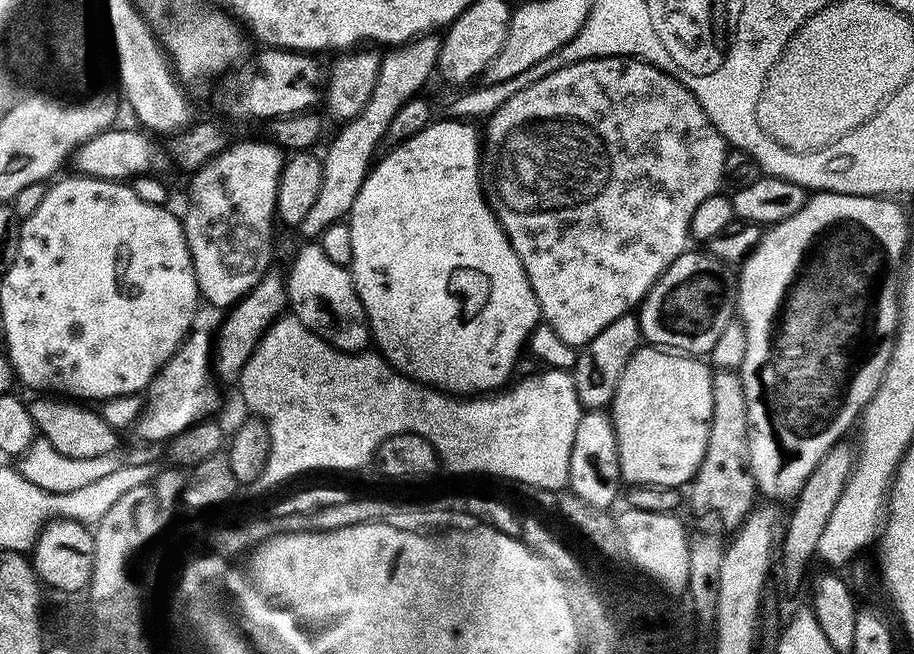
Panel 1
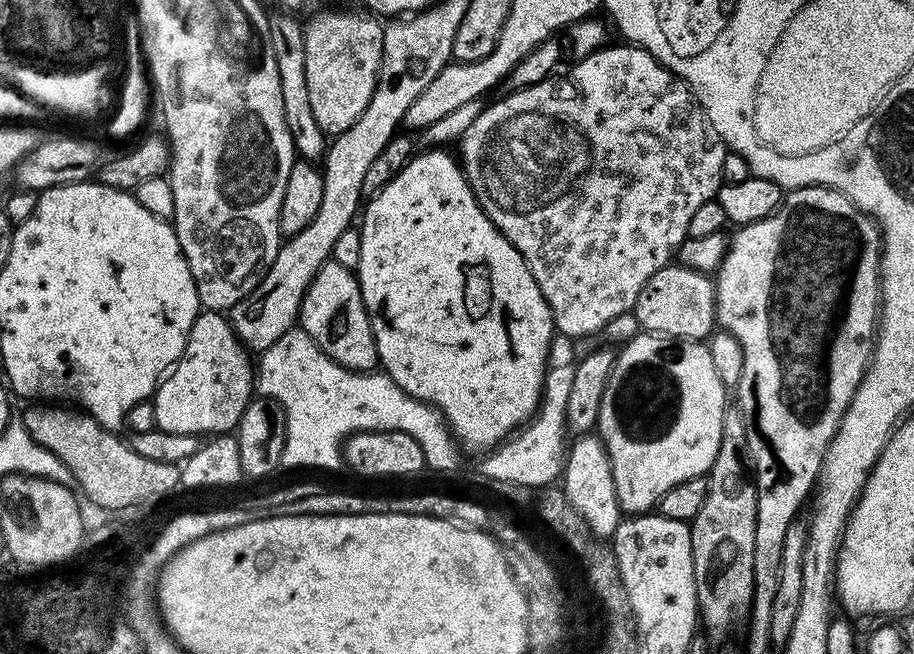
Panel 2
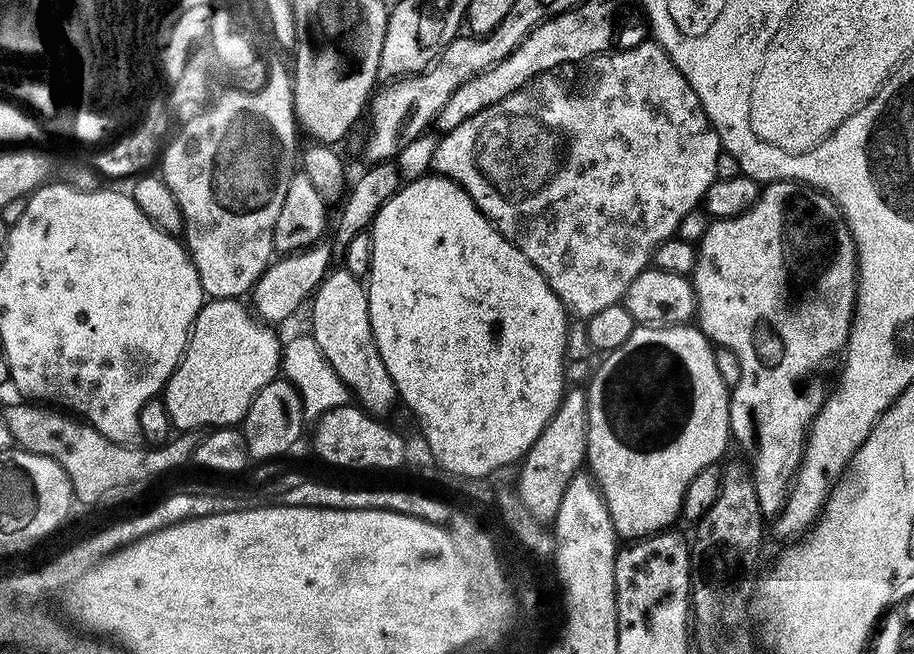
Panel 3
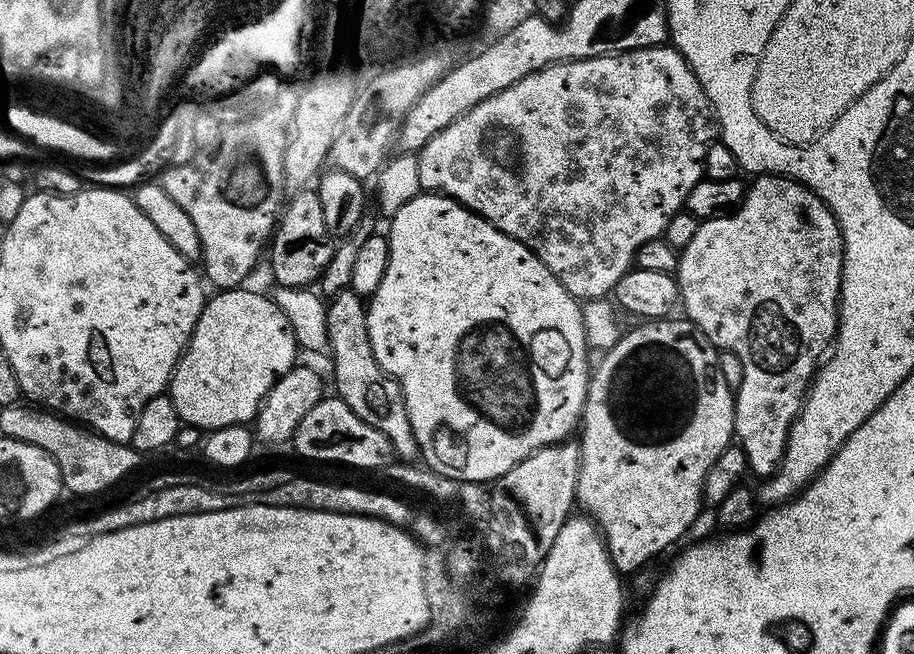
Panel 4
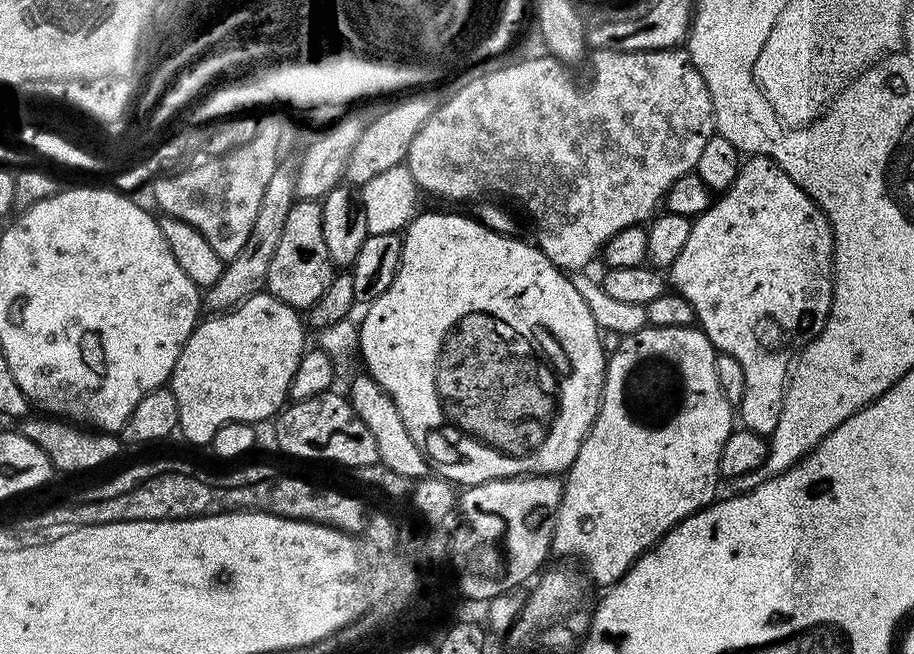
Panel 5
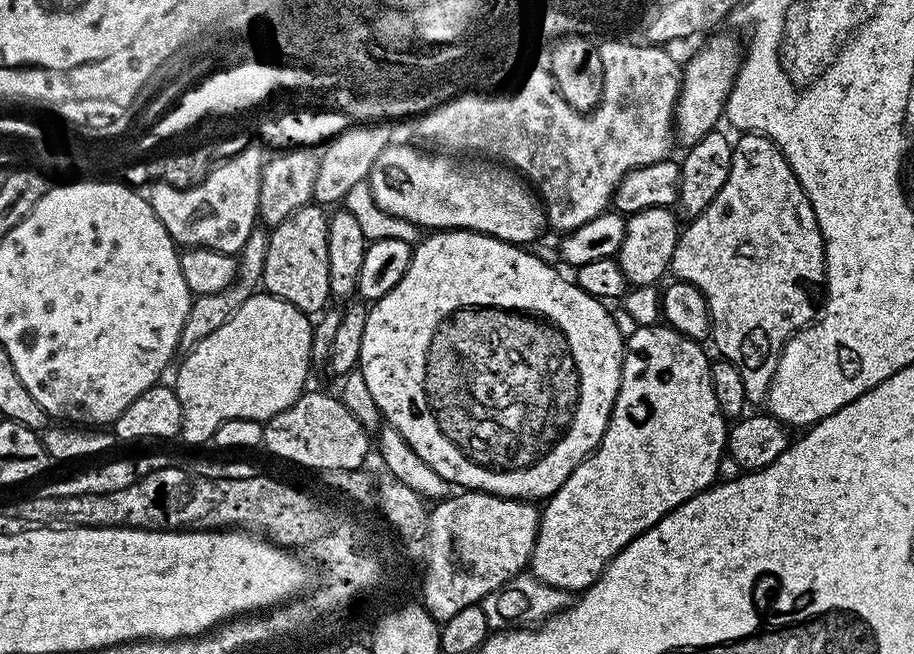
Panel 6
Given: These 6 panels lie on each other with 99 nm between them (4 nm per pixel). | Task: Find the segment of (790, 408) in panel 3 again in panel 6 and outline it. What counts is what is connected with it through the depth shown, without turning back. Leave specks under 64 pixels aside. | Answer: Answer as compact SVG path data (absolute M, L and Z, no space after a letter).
M744 134L739 138L732 150L726 186L718 190L718 198L706 210L683 225L680 240L674 246L670 272L679 283L702 290L712 319L711 343L716 343L719 355L742 374L746 398L749 405L755 406L767 401L768 387L788 339L817 319L818 305L826 288L824 235L820 233L810 198L802 190L794 170L790 170L784 151L765 136Z

